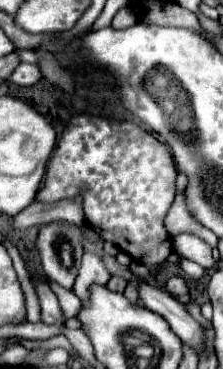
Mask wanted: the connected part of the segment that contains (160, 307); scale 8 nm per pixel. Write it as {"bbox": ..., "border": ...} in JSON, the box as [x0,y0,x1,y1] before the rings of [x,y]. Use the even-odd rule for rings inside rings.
{"bbox":[137,282,203,352],"border":[[[139,282],[137,290],[139,290],[139,300],[145,308],[163,316],[169,322],[171,330],[183,342],[187,342],[189,346],[195,346],[197,352],[203,350],[203,328],[197,320],[193,320],[193,316],[185,310],[181,302],[177,302],[167,292],[149,286],[147,282]]]}

